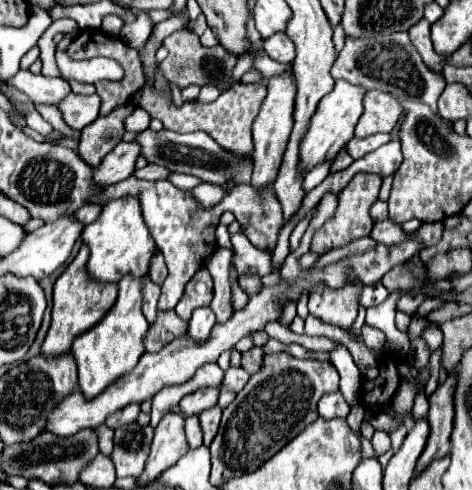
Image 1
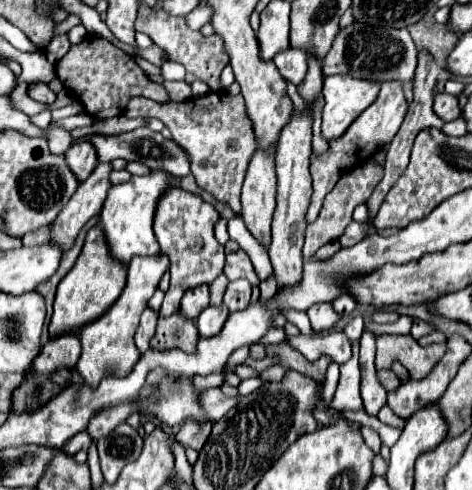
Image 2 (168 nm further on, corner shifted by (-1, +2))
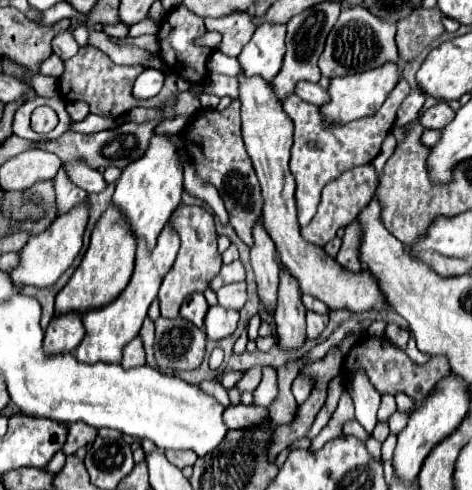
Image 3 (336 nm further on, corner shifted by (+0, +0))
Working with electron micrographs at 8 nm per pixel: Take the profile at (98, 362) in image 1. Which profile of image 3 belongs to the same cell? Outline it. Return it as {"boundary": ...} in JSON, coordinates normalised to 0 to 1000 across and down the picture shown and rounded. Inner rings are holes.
{"boundary":[[[356,461],[335,482],[335,498],[322,514],[314,514],[305,506],[305,498],[292,498],[288,547],[284,547],[275,580],[258,592],[258,600],[242,616],[233,616],[229,624],[174,641],[182,686],[169,698],[169,706],[161,710],[161,731],[169,739],[178,739],[178,743],[199,743],[199,739],[233,739],[233,743],[250,739],[254,743],[258,739],[263,706],[280,690],[292,686],[292,678],[301,669],[301,653],[309,649],[309,637],[314,637],[322,612],[331,608],[331,600],[339,592],[343,567],[352,563],[352,555],[364,547],[364,539],[373,531],[377,502],[381,502],[381,486]]]}

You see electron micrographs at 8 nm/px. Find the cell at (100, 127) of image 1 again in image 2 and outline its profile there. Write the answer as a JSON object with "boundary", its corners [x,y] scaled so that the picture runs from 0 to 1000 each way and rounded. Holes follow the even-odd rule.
{"boundary":[[[167,290],[138,310],[138,327],[146,331],[146,347],[155,347],[163,371],[180,371],[197,343],[206,339],[201,302],[189,290]]]}

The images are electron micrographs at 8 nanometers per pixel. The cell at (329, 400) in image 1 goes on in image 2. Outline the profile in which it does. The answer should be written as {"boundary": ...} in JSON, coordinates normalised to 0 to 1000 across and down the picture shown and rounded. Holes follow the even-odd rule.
{"boundary":[[[703,739],[691,759],[691,776],[689,788],[684,788],[684,829],[689,833],[697,833],[697,824],[701,824],[701,812],[706,812],[706,804],[710,804],[718,769],[720,769],[720,747]]]}

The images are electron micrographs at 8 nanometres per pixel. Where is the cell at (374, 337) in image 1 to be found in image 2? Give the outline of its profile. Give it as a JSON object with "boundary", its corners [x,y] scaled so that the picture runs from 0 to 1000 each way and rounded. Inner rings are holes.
{"boundary":[[[803,686],[799,690],[799,727],[794,747],[799,755],[824,755],[828,743],[841,735],[850,739],[871,776],[900,771],[922,743],[939,731],[947,714],[947,702],[913,702],[913,706],[888,706],[873,686]]]}

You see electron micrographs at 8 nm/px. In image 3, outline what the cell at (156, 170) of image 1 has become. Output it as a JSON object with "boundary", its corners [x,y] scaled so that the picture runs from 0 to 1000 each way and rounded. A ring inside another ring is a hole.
{"boundary":[[[136,335],[136,343],[144,343],[144,359],[153,371],[161,371],[161,380],[195,392],[216,392],[225,388],[229,371],[220,367],[220,359],[208,347],[186,343],[182,335]]]}

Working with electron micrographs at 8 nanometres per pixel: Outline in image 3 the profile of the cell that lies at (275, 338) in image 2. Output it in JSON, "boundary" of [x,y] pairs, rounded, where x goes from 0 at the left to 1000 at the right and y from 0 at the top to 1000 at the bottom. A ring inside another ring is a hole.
{"boundary":[[[487,757],[481,761],[472,759],[466,765],[464,782],[470,784],[470,788],[477,794],[492,792],[502,784],[502,780],[513,771],[513,767],[515,767],[515,759],[511,757]]]}

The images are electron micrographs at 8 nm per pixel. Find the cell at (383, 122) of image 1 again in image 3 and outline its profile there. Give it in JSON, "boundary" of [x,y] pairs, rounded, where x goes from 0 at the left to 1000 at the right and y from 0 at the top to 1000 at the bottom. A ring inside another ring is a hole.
{"boundary":[[[847,159],[839,180],[822,192],[822,200],[814,204],[814,212],[797,233],[703,261],[695,261],[682,249],[674,220],[665,212],[648,212],[627,192],[602,200],[602,224],[623,249],[623,298],[619,298],[614,347],[627,363],[627,416],[631,416],[636,461],[648,461],[665,445],[669,424],[678,416],[678,392],[695,371],[712,367],[733,347],[784,335],[801,318],[805,294],[831,269],[839,249],[839,229],[864,192],[869,192],[869,171],[856,159]]]}

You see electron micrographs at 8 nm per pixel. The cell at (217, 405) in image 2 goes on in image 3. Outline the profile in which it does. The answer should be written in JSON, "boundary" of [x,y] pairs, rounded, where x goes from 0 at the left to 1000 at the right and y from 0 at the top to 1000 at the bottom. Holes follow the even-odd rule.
{"boundary":[[[500,824],[500,829],[483,829],[470,845],[475,865],[483,873],[534,873],[542,865],[555,865],[559,857],[568,857],[568,837],[551,833],[551,829],[521,829],[521,824]]]}

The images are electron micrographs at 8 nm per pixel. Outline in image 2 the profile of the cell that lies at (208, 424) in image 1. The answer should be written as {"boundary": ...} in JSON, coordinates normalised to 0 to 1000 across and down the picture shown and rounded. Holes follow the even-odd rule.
{"boundary":[[[396,861],[383,869],[383,878],[371,886],[371,898],[388,910],[388,914],[409,914],[409,918],[426,918],[434,898],[447,886],[447,869],[443,865],[413,865],[413,861]]]}

